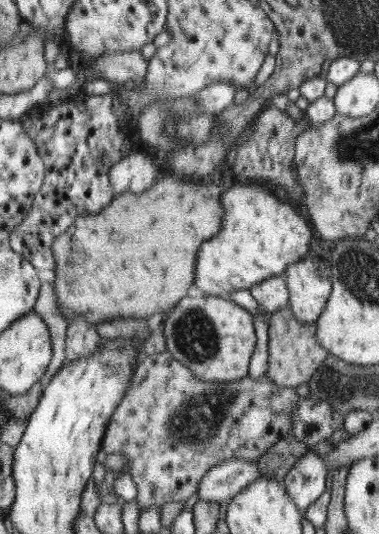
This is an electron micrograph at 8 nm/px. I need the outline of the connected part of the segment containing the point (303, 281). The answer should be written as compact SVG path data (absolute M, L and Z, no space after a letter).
M305 259L284 272L289 306L301 323L315 323L332 292L331 269L320 261Z

